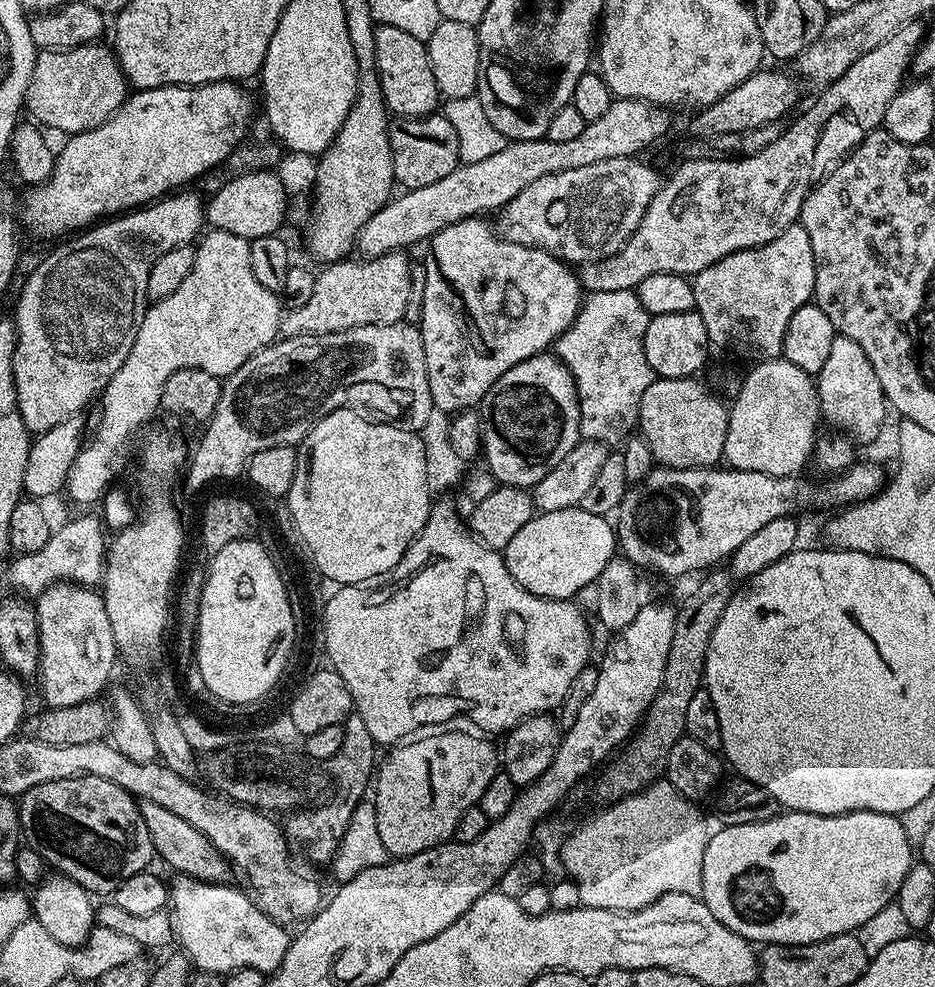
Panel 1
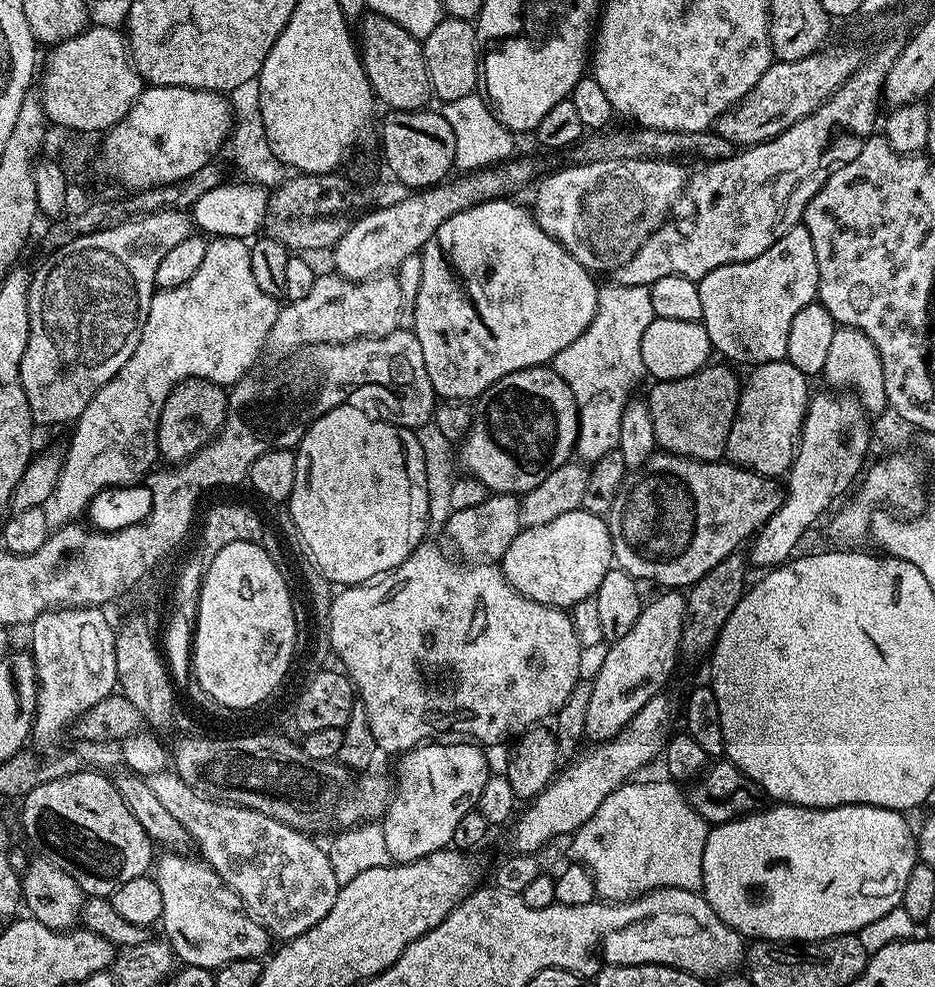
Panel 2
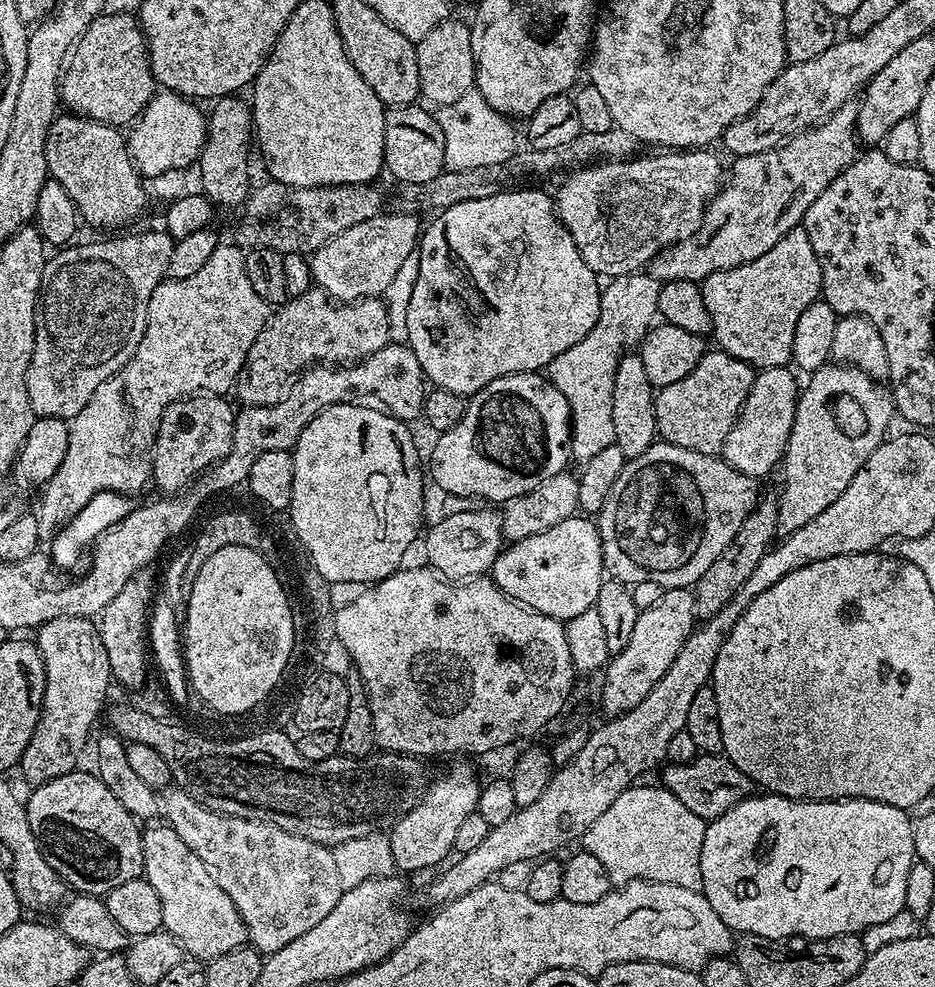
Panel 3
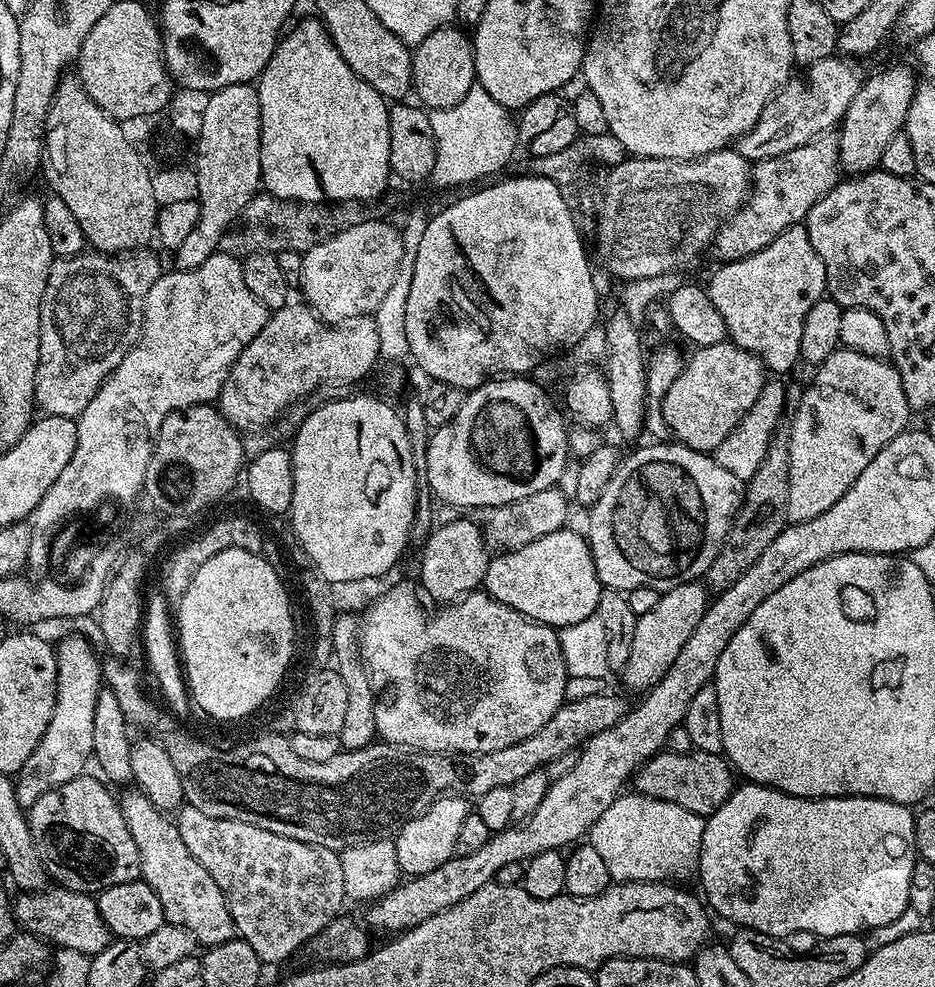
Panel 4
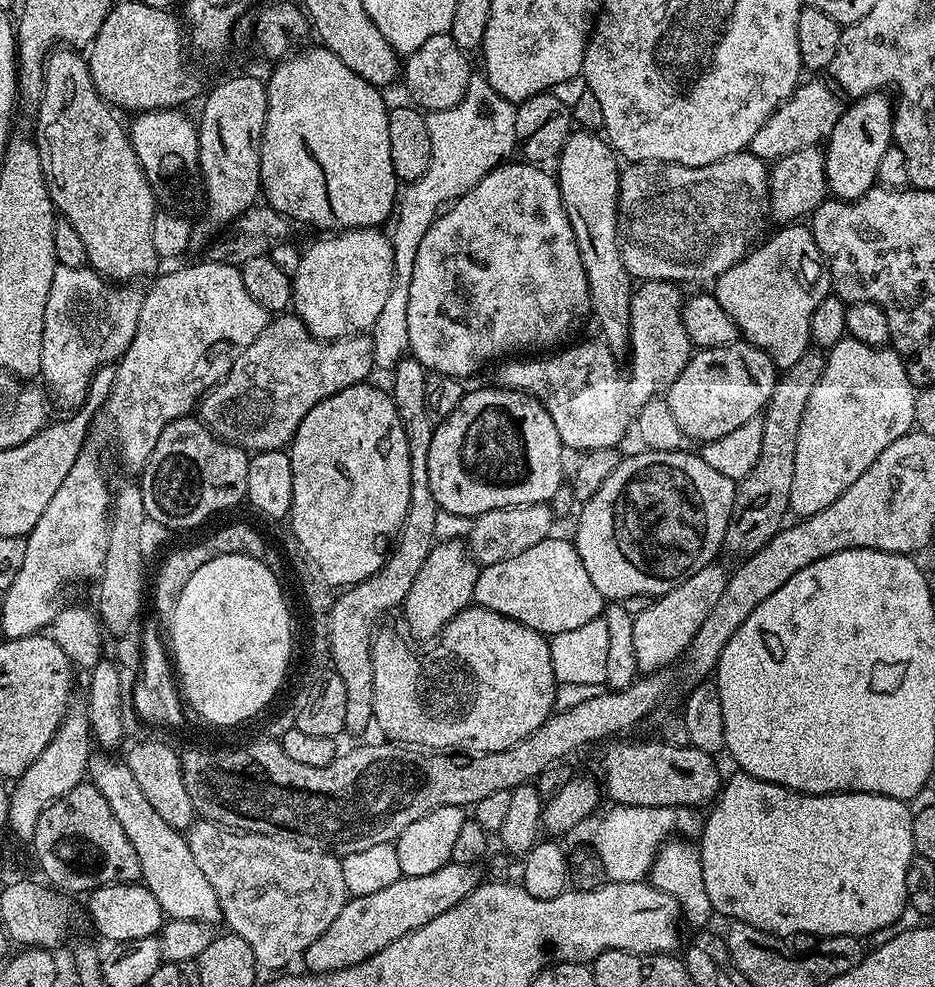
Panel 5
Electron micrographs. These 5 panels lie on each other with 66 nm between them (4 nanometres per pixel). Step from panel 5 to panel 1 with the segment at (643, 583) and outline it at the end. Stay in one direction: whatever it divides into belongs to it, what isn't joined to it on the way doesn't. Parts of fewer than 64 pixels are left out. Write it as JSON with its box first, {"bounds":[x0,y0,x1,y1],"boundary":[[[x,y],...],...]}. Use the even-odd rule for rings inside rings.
{"bounds":[614,462,886,576],"boundary":[[[853,462],[850,467],[845,468],[843,472],[833,475],[825,484],[820,484],[817,488],[811,488],[806,481],[800,480],[804,478],[797,478],[796,476],[775,476],[774,474],[762,474],[761,472],[751,472],[750,470],[738,470],[731,466],[713,466],[710,468],[665,468],[663,466],[653,467],[650,474],[646,474],[646,478],[642,478],[640,484],[634,484],[629,487],[628,491],[624,493],[622,502],[618,509],[618,515],[614,520],[614,527],[616,530],[616,538],[618,541],[619,551],[641,570],[653,568],[656,572],[661,572],[664,576],[688,576],[691,572],[696,572],[699,568],[703,570],[711,569],[719,562],[727,561],[734,550],[738,550],[738,546],[742,546],[742,542],[746,542],[746,538],[750,538],[750,534],[754,534],[757,530],[762,530],[762,526],[766,526],[770,522],[774,522],[774,518],[782,518],[783,516],[792,516],[796,514],[799,508],[804,508],[808,503],[812,503],[816,508],[832,508],[828,510],[836,510],[841,506],[851,506],[859,504],[862,500],[868,500],[875,496],[881,488],[885,487],[886,476],[884,480],[884,472],[876,464],[860,464],[860,462]]]}

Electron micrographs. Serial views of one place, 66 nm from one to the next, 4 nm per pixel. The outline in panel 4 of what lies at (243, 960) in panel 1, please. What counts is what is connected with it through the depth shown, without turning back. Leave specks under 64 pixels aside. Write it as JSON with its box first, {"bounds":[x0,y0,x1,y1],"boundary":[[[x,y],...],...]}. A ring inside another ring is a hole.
{"bounds":[119,791,237,946],"boundary":[[[131,791],[119,793],[122,818],[126,818],[130,838],[134,838],[134,846],[138,846],[141,877],[158,894],[165,921],[182,926],[200,946],[221,944],[233,939],[237,930],[226,898],[222,890],[218,890],[218,882],[206,874],[202,862],[198,862],[198,858],[186,850],[186,842],[182,842],[182,834],[178,834],[175,819],[155,808],[143,792]]]}

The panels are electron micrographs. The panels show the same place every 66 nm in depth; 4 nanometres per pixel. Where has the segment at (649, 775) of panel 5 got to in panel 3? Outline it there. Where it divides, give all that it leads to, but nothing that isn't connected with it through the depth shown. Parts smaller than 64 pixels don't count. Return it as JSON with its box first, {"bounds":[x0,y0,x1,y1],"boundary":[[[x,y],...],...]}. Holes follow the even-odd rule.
{"bounds":[662,754,754,822],"boundary":[[[698,754],[690,762],[669,763],[663,772],[662,787],[670,790],[686,810],[698,814],[705,822],[726,814],[726,810],[738,806],[738,802],[747,800],[754,792],[752,779],[742,774],[742,770],[723,754]]]}

